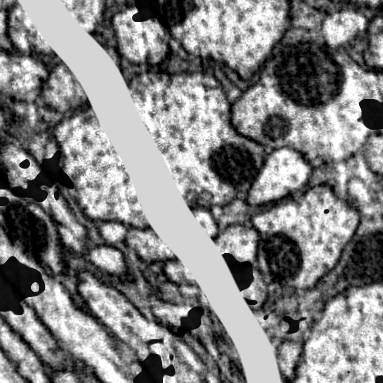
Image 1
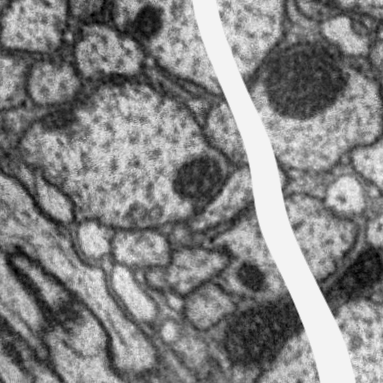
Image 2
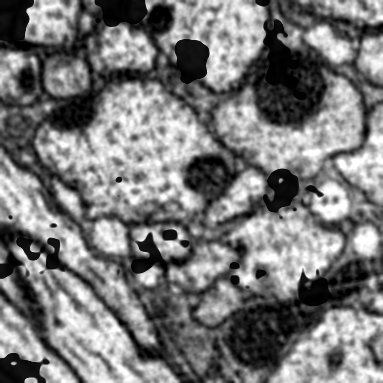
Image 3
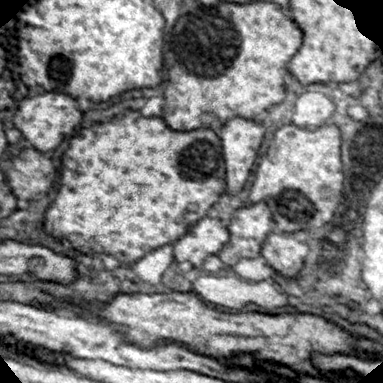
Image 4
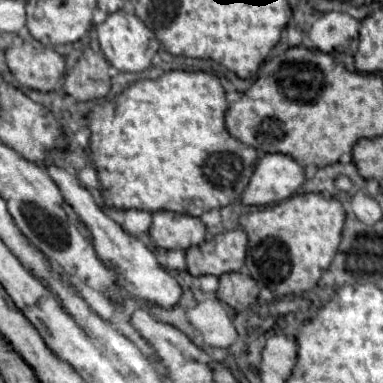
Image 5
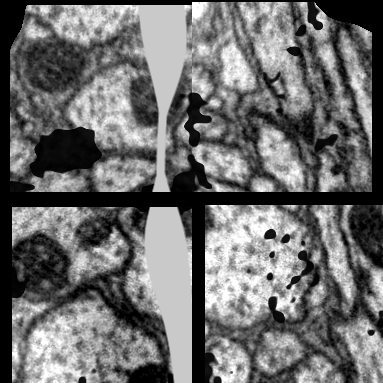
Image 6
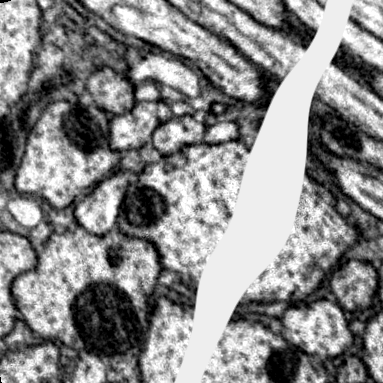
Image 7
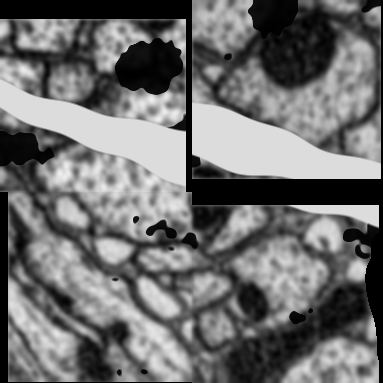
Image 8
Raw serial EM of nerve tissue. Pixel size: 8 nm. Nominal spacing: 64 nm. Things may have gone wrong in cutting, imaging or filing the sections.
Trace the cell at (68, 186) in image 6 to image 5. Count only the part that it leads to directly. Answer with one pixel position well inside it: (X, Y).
(306, 104)

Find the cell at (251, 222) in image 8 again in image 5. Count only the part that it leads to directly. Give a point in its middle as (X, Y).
(278, 177)

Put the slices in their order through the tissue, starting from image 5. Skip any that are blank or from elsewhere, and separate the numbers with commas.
5, 6, 1, 7, 4, 8, 2, 3

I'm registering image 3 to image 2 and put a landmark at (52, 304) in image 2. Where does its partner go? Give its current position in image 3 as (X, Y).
(66, 299)

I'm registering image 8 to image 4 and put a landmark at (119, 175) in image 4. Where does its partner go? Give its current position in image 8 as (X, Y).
(132, 173)

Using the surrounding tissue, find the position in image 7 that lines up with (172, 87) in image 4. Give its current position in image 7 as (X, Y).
(147, 286)

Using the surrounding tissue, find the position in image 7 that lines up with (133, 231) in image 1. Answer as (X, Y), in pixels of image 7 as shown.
(196, 140)

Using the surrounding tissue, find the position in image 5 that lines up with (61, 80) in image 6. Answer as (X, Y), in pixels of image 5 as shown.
(356, 248)

